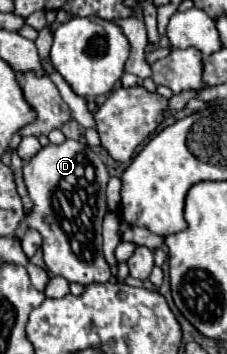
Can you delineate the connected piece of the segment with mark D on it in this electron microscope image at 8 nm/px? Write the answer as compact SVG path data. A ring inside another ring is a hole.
M65 139L61 145L45 145L23 167L23 179L33 199L33 211L25 223L43 235L43 259L51 275L61 275L69 283L107 283L109 265L101 251L101 223L105 217L107 167L99 155L83 141Z

